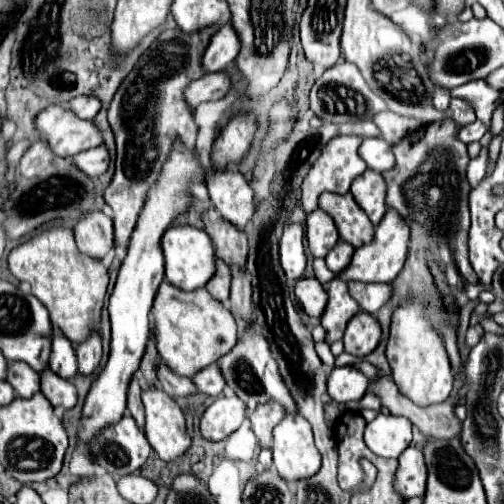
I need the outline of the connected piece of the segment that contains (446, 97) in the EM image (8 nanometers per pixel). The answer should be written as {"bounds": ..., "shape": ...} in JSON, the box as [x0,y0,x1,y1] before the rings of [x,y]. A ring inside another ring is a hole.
{"bounds":[431,88,451,110],"shape":[[[437,88],[437,90],[433,92],[433,102],[431,102],[431,104],[433,104],[437,110],[447,110],[449,100],[451,100],[451,92]]]}

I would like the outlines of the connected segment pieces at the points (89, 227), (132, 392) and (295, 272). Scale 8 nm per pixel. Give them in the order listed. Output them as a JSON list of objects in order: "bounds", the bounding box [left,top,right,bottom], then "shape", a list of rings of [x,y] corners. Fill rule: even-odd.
[{"bounds":[75,212,113,260],"shape":[[[89,212],[75,226],[75,242],[81,254],[103,260],[113,250],[113,222],[103,212]]]},{"bounds":[127,376,145,430],"shape":[[[133,376],[133,378],[131,378],[131,384],[129,384],[127,410],[129,410],[129,414],[135,418],[137,426],[143,430],[143,426],[145,426],[145,410],[143,410],[143,404],[141,404],[141,386],[139,386],[137,376]]]},{"bounds":[279,224,307,280],"shape":[[[289,224],[279,242],[281,248],[281,264],[289,280],[299,280],[307,266],[307,256],[303,248],[303,226]]]}]

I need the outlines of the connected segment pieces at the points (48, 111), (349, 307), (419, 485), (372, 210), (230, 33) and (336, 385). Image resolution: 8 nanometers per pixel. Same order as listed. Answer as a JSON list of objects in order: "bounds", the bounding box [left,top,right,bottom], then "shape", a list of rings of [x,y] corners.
[{"bounds":[37,104,103,158],"shape":[[[61,104],[45,108],[37,116],[37,128],[49,142],[53,154],[61,158],[69,158],[81,150],[103,144],[103,134],[93,120],[81,120]]]},{"bounds":[321,278,361,344],"shape":[[[333,278],[325,284],[325,290],[329,294],[329,304],[325,314],[321,316],[321,326],[325,328],[327,336],[325,342],[333,344],[343,338],[347,322],[361,310],[359,304],[351,298],[347,290],[347,282],[341,282],[341,278]]]},{"bounds":[395,446,427,500],"shape":[[[409,446],[399,458],[395,490],[405,500],[409,500],[413,496],[425,496],[425,484],[427,484],[427,470],[425,470],[425,458],[421,454],[421,448]]]},{"bounds":[351,170,387,226],"shape":[[[365,170],[359,178],[351,184],[351,194],[355,202],[365,210],[373,226],[379,224],[387,206],[385,206],[385,180],[381,174],[373,170]]]},{"bounds":[203,24,239,72],"shape":[[[223,24],[211,38],[211,44],[209,48],[205,50],[203,54],[203,66],[207,72],[219,72],[219,70],[225,70],[225,66],[229,62],[233,62],[239,54],[239,38],[237,38],[237,32],[233,30],[233,26]]]},{"bounds":[327,366,369,404],"shape":[[[355,366],[335,368],[327,380],[327,394],[331,396],[331,400],[341,404],[351,400],[361,400],[367,388],[369,380]]]}]

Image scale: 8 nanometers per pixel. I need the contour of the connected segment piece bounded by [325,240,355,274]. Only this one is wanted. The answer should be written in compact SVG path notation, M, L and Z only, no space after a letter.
M339 240L337 246L335 246L335 248L327 254L327 258L325 258L329 270L335 272L335 274L339 274L345 266L349 266L349 262L351 262L351 258L353 258L353 252L355 252L353 246L349 246L347 242Z

